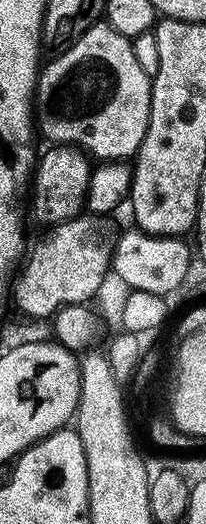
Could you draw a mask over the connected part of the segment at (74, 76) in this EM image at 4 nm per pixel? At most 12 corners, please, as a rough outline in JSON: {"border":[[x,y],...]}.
{"border":[[91,27],[39,70],[34,125],[97,162],[135,158],[152,78]]}

